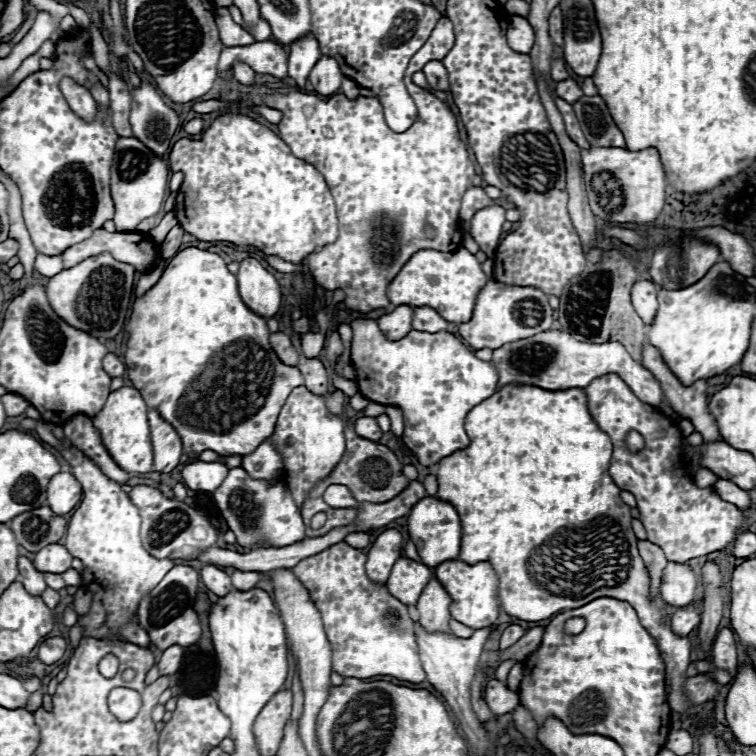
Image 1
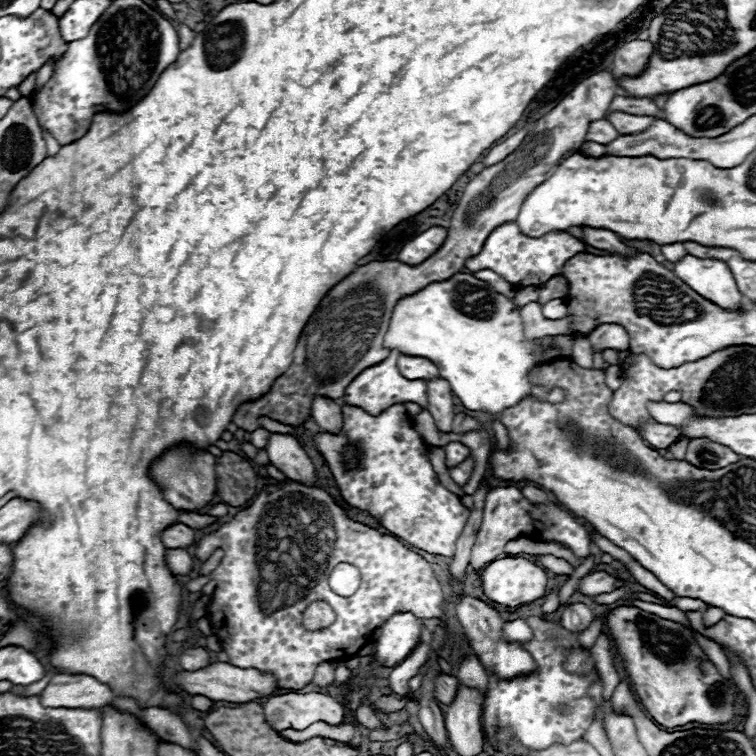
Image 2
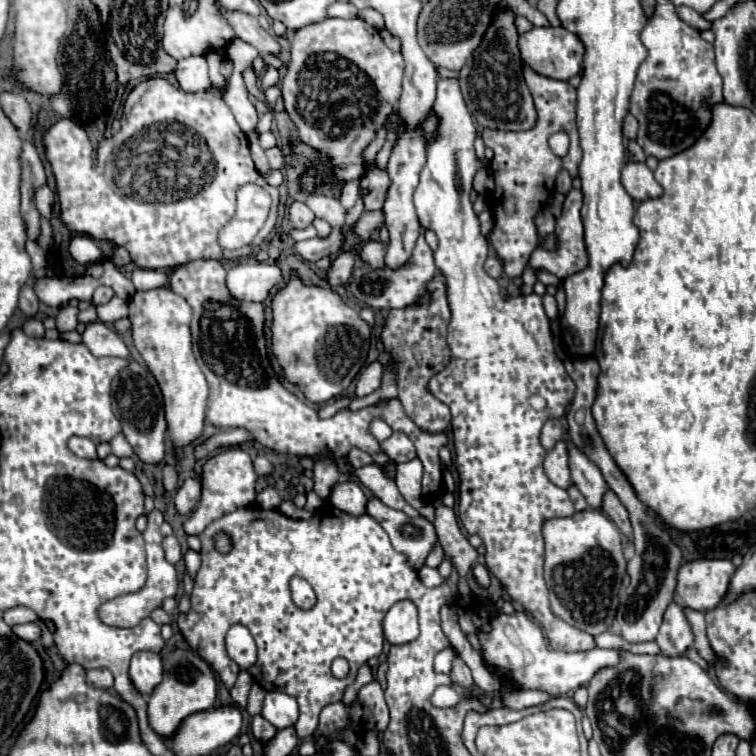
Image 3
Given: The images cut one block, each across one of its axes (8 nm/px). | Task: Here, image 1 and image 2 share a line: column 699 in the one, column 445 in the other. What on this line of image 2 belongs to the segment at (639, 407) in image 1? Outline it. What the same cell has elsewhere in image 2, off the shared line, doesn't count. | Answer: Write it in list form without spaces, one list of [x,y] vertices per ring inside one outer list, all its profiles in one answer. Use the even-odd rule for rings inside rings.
[[[342,404],[342,418],[338,434],[320,432],[314,436],[316,450],[326,460],[342,498],[374,516],[400,542],[452,558],[470,510],[440,484],[430,464],[428,446],[414,430],[404,404],[390,406],[378,416]]]

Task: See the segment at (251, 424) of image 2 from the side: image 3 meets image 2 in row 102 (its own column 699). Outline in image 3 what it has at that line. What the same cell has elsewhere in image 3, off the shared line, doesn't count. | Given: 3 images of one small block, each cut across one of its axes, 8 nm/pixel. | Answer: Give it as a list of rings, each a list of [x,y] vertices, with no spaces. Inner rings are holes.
[[[726,558],[684,562],[678,572],[676,598],[692,610],[712,610],[726,596],[734,570],[734,564]]]

